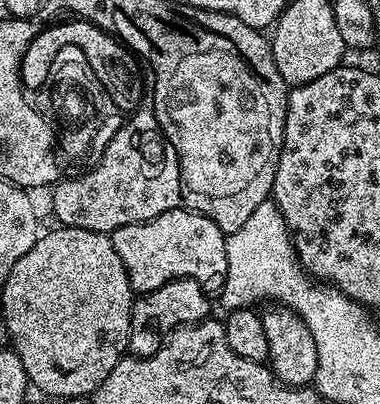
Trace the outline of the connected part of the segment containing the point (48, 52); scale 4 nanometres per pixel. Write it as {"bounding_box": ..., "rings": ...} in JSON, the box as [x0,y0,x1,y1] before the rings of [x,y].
{"bounding_box":[21,19,140,109],"rings":[[[67,19],[60,25],[51,25],[40,28],[39,34],[29,43],[29,51],[25,51],[25,59],[21,59],[21,80],[23,81],[24,90],[34,91],[49,79],[51,70],[56,68],[60,60],[59,52],[62,49],[80,49],[83,57],[87,60],[86,68],[91,76],[101,79],[106,100],[112,106],[119,109],[127,109],[131,104],[134,106],[135,88],[139,85],[140,62],[134,53],[126,45],[120,43],[108,30],[98,29],[91,19]]]}

